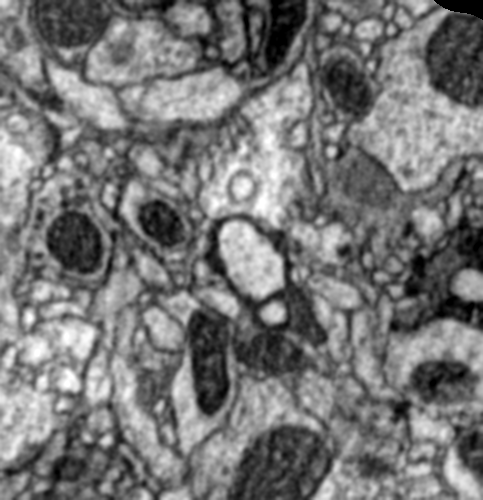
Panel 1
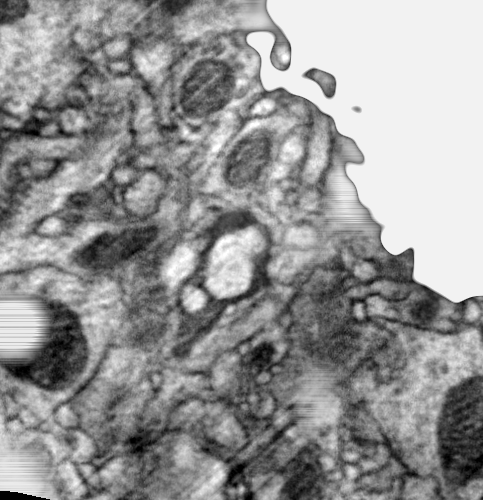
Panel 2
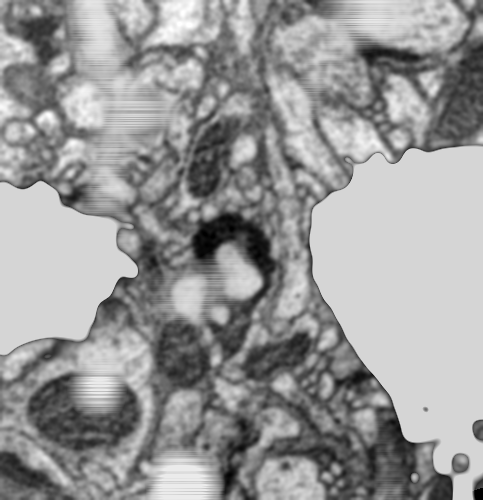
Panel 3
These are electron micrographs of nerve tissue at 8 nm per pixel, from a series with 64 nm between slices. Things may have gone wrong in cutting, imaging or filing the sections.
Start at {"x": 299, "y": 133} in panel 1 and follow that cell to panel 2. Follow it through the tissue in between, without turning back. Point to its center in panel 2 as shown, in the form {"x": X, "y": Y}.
{"x": 362, "y": 271}

